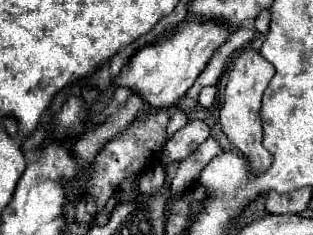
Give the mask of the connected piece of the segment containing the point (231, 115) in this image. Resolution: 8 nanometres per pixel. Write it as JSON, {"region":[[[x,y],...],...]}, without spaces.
{"region":[[[244,50],[232,66],[232,72],[228,74],[228,84],[224,92],[224,106],[220,110],[220,124],[222,132],[228,136],[230,144],[238,148],[250,162],[252,170],[256,174],[262,174],[270,168],[270,152],[262,146],[262,122],[260,122],[260,104],[262,104],[262,92],[266,90],[268,82],[272,80],[274,70],[264,58],[258,54],[258,50]]]}

